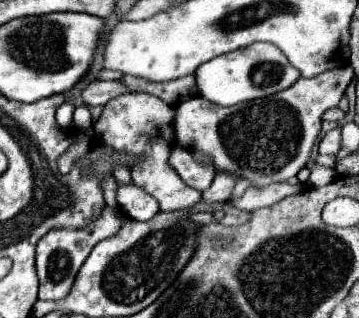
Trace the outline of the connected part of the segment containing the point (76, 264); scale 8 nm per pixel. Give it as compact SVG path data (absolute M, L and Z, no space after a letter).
M105 207L99 221L91 225L91 229L59 229L59 231L49 231L39 243L37 243L37 275L39 275L38 298L45 301L59 301L65 299L73 287L75 275L79 273L81 265L85 263L87 255L91 249L101 241L117 233L121 227L121 219L111 207Z

